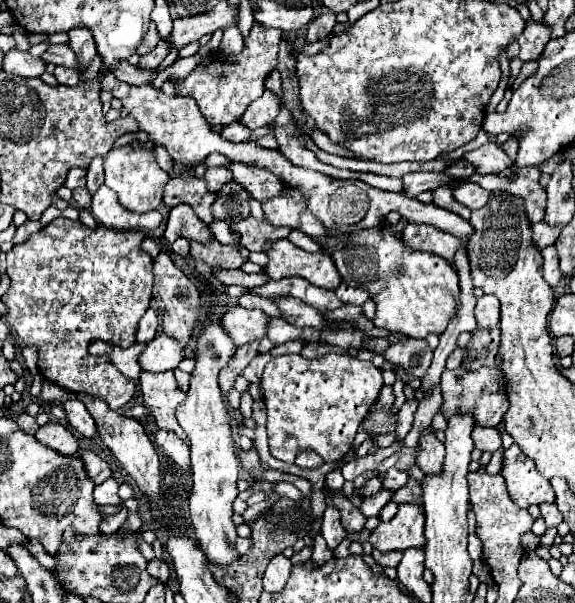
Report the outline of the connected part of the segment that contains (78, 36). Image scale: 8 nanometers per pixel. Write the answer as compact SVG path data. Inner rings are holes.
M73 28L69 32L69 46L73 48L77 62L79 62L79 70L87 70L87 66L91 64L91 60L97 56L97 48L93 46L93 36L89 34L89 30L85 28Z

